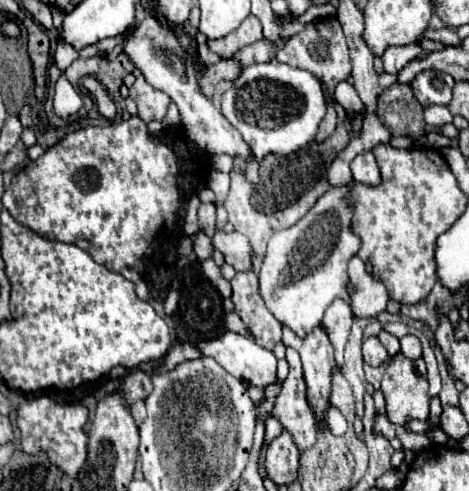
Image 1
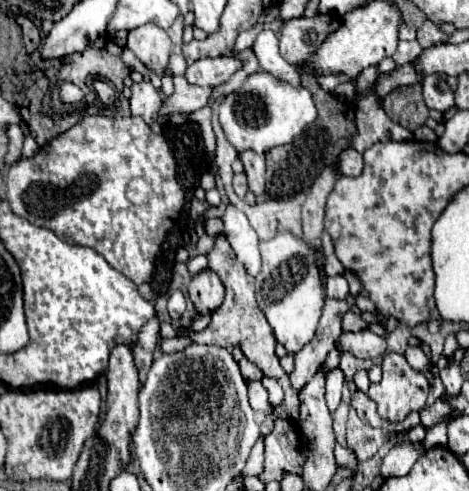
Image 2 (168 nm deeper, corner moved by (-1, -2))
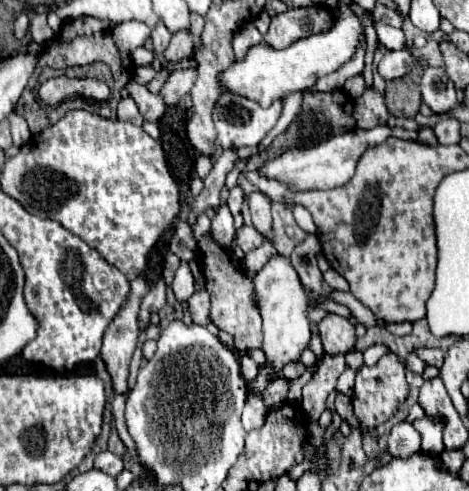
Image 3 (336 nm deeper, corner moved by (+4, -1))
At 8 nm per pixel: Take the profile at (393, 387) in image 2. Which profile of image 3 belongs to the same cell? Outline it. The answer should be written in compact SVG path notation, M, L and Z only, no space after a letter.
M387 351L375 367L361 367L357 371L355 379L355 393L353 393L353 409L357 419L363 427L375 429L383 423L387 423L407 401L409 397L409 383L405 379L405 365L399 361L399 357L391 351Z

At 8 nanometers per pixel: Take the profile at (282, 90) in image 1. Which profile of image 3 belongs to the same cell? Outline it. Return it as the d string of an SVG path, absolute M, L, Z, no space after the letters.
M223 91L223 95L219 97L219 101L213 109L213 121L215 121L215 129L217 129L217 143L223 149L245 147L245 145L255 147L275 127L277 119L281 117L281 109L283 109L281 99L273 101L271 107L263 109L257 101L251 101L247 97L231 93L231 91Z

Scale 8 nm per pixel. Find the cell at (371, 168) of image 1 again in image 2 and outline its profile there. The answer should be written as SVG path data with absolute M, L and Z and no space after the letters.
M346 148L340 152L340 156L336 158L336 170L338 174L344 174L344 176L358 176L362 174L362 154L356 152L354 148Z

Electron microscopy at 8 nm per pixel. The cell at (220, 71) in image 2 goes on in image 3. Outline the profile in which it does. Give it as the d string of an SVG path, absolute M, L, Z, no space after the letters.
M179 69L167 79L165 87L161 89L161 97L165 99L167 105L177 105L177 101L183 95L191 93L195 81L197 81L197 69Z

